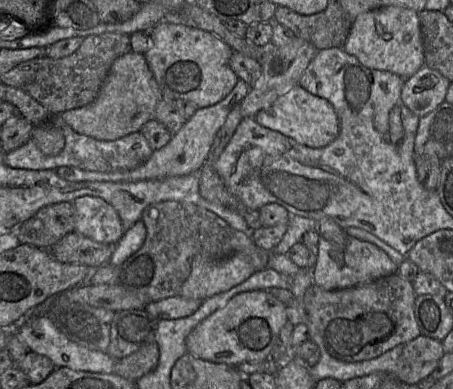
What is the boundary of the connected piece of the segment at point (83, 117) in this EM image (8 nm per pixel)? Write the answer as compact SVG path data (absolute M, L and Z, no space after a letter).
M129 51L114 61L96 100L84 107L63 112L60 122L68 124L77 133L97 140L114 141L140 131L145 123L154 119L162 99L162 91L145 54Z

